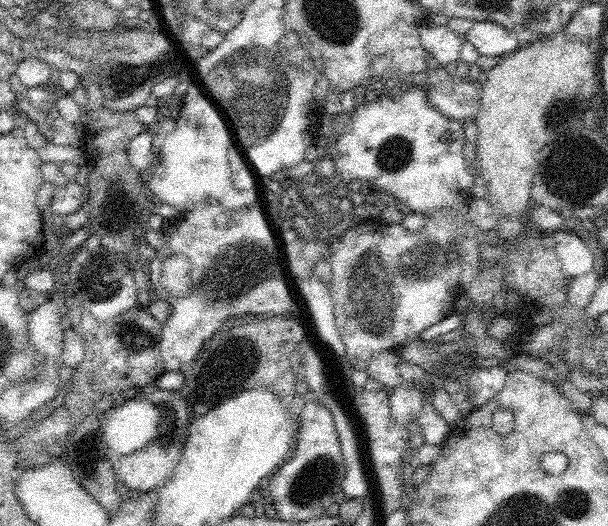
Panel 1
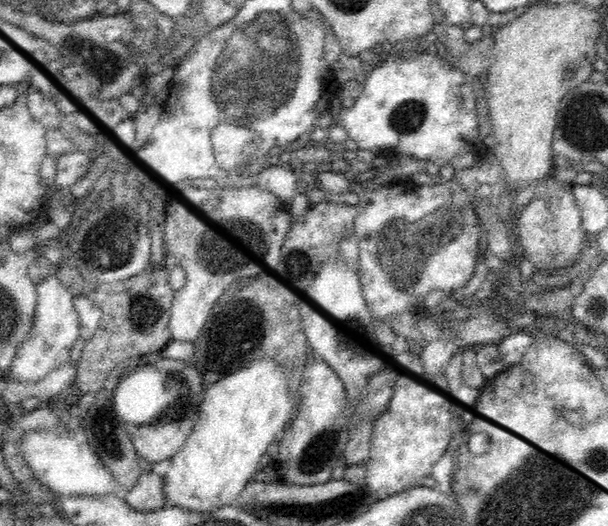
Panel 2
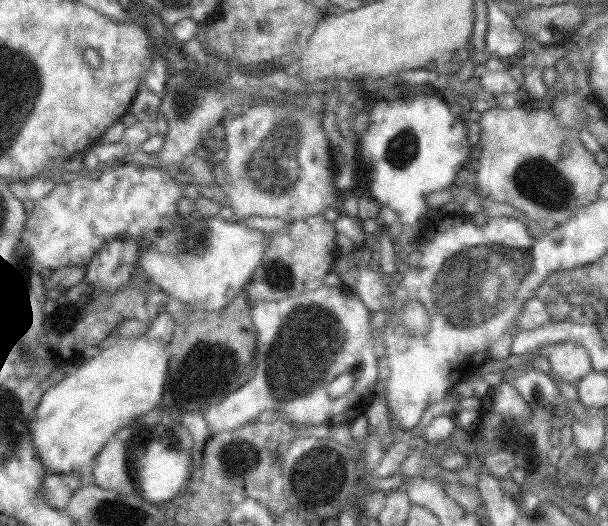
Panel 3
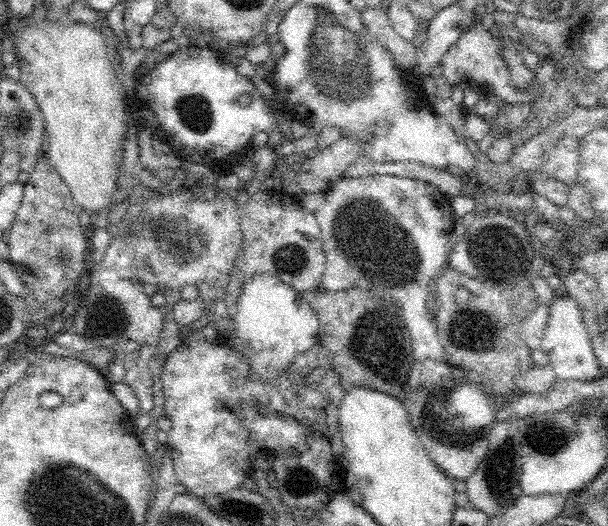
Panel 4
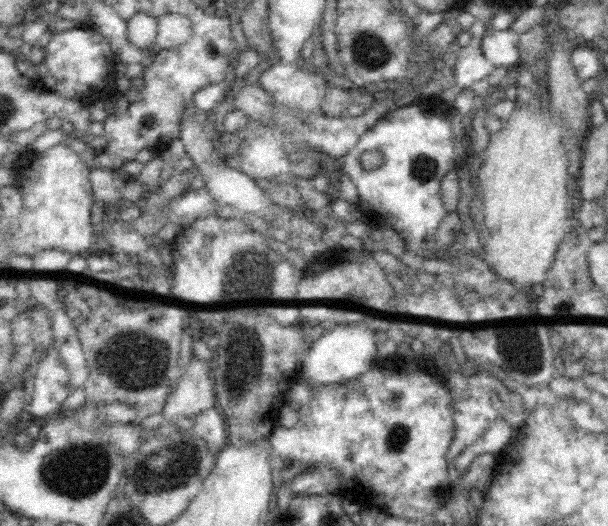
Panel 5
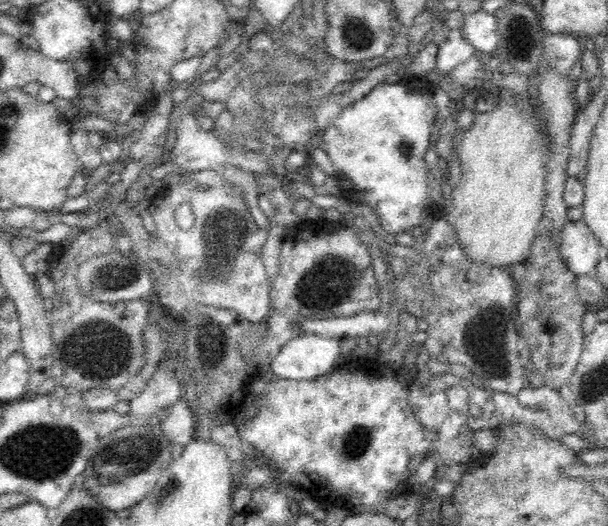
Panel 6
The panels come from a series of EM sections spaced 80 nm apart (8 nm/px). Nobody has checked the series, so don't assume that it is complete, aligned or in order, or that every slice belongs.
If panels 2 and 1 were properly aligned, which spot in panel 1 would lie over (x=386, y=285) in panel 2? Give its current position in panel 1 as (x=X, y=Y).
(x=358, y=321)

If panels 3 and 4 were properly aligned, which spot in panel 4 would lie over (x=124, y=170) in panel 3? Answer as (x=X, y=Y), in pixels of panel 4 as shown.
(x=164, y=390)

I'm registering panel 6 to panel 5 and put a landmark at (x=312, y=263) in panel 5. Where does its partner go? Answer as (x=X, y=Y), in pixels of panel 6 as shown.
(x=289, y=232)

